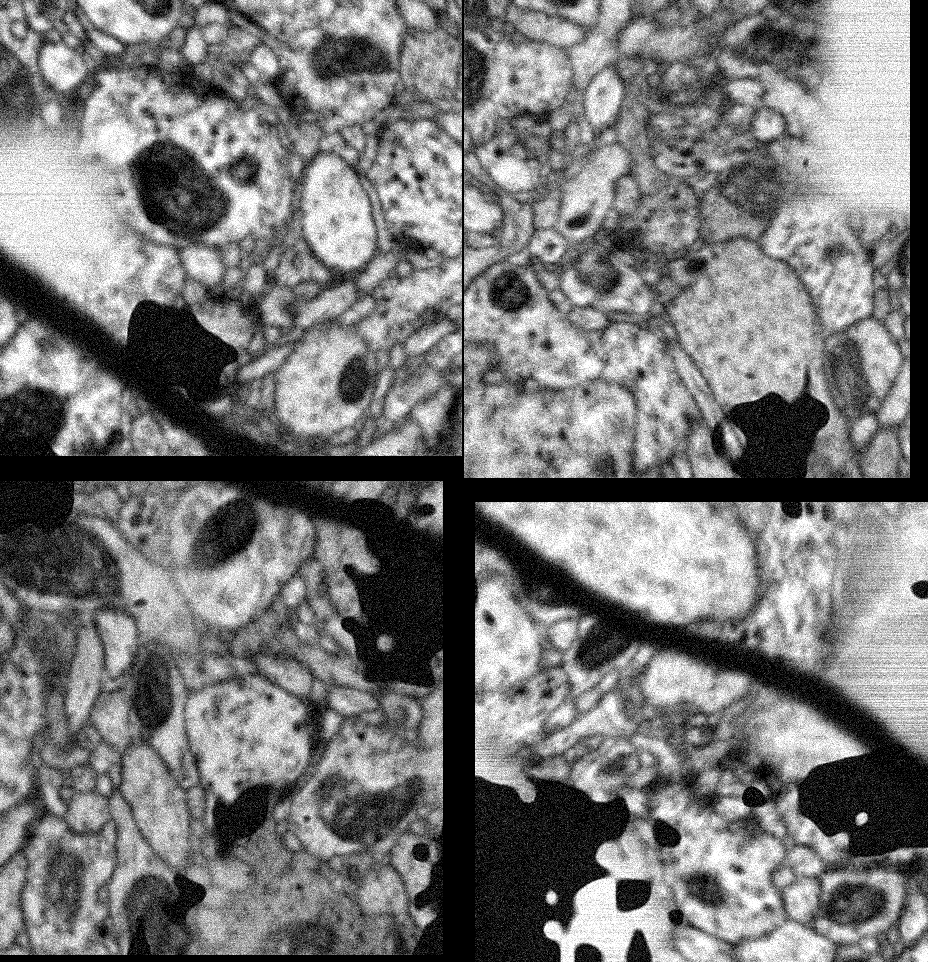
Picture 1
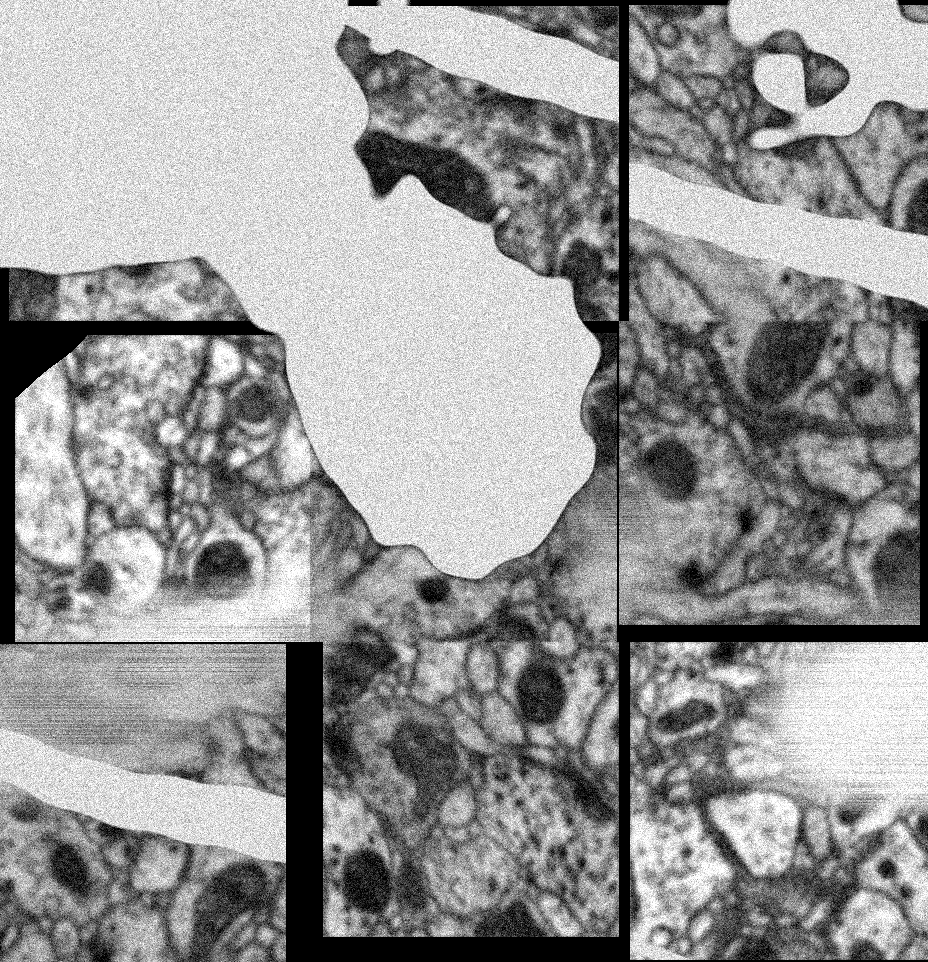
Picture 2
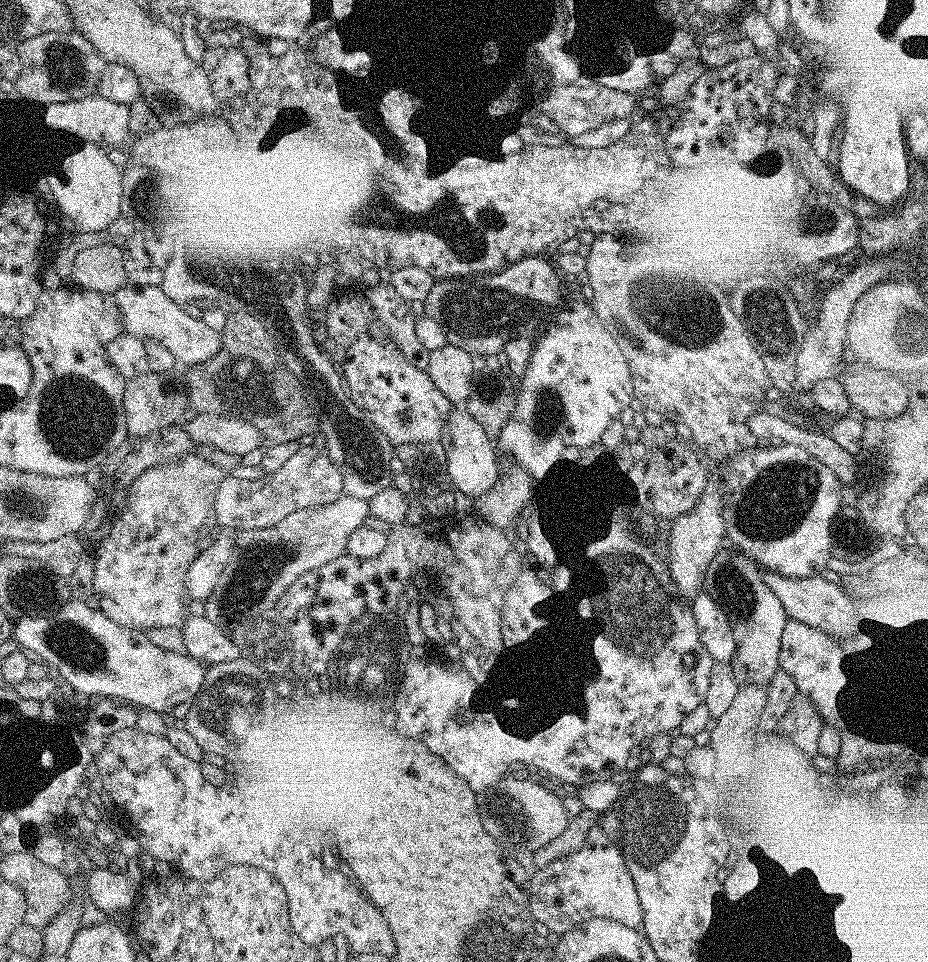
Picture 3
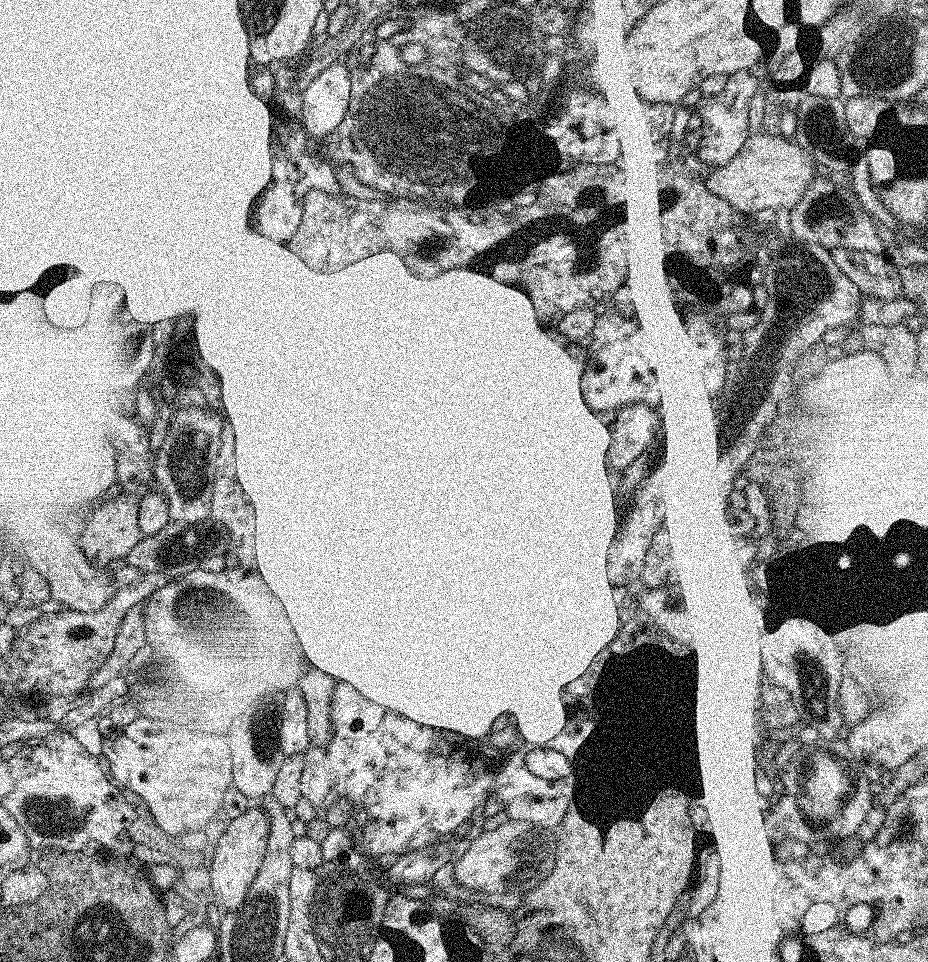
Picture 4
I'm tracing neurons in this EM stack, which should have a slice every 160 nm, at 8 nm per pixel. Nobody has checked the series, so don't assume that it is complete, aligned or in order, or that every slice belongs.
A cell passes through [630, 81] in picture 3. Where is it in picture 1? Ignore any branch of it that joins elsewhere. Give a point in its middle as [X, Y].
[63, 70]

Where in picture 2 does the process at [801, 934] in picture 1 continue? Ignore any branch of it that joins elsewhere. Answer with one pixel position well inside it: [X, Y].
[871, 339]

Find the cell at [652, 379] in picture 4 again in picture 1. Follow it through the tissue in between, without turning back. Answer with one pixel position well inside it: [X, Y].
[716, 867]

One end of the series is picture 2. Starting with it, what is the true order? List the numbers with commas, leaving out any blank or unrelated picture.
2, 3, 4, 1

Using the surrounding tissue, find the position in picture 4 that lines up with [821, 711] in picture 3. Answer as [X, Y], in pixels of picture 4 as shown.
[205, 810]

